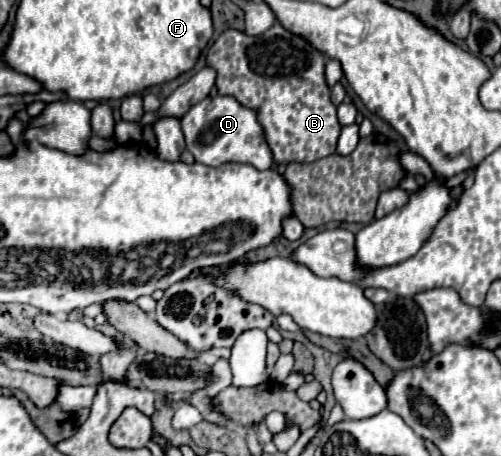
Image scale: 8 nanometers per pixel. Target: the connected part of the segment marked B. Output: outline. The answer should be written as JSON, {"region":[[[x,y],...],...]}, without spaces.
{"region":[[[280,23],[258,37],[234,29],[224,31],[208,51],[208,65],[218,71],[218,91],[258,111],[276,163],[310,163],[336,153],[342,125],[328,97],[324,61],[326,57],[318,49],[302,37],[288,33]]]}

